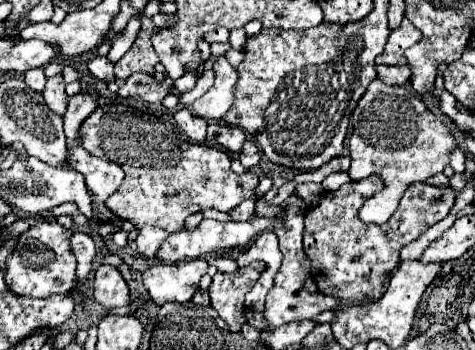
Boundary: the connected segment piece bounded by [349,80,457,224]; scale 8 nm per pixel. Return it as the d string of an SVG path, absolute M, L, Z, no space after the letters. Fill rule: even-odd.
M381 80L369 84L363 98L357 102L353 116L353 134L349 138L353 180L369 174L379 174L385 188L375 192L359 210L359 218L367 224L383 224L393 216L407 186L425 182L429 176L443 172L449 164L449 154L455 148L455 138L447 126L427 110L421 98L407 86L387 86Z

